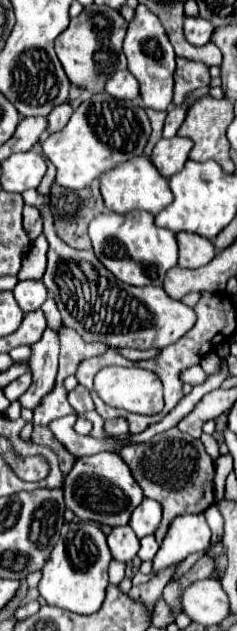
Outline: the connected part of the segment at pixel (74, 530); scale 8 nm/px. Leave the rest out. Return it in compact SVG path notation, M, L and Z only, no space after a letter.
M67 521L61 527L59 541L47 559L41 581L39 593L47 601L47 605L61 607L79 615L93 615L101 609L107 589L107 565L111 561L111 553L105 541L105 533L95 527L91 521Z

